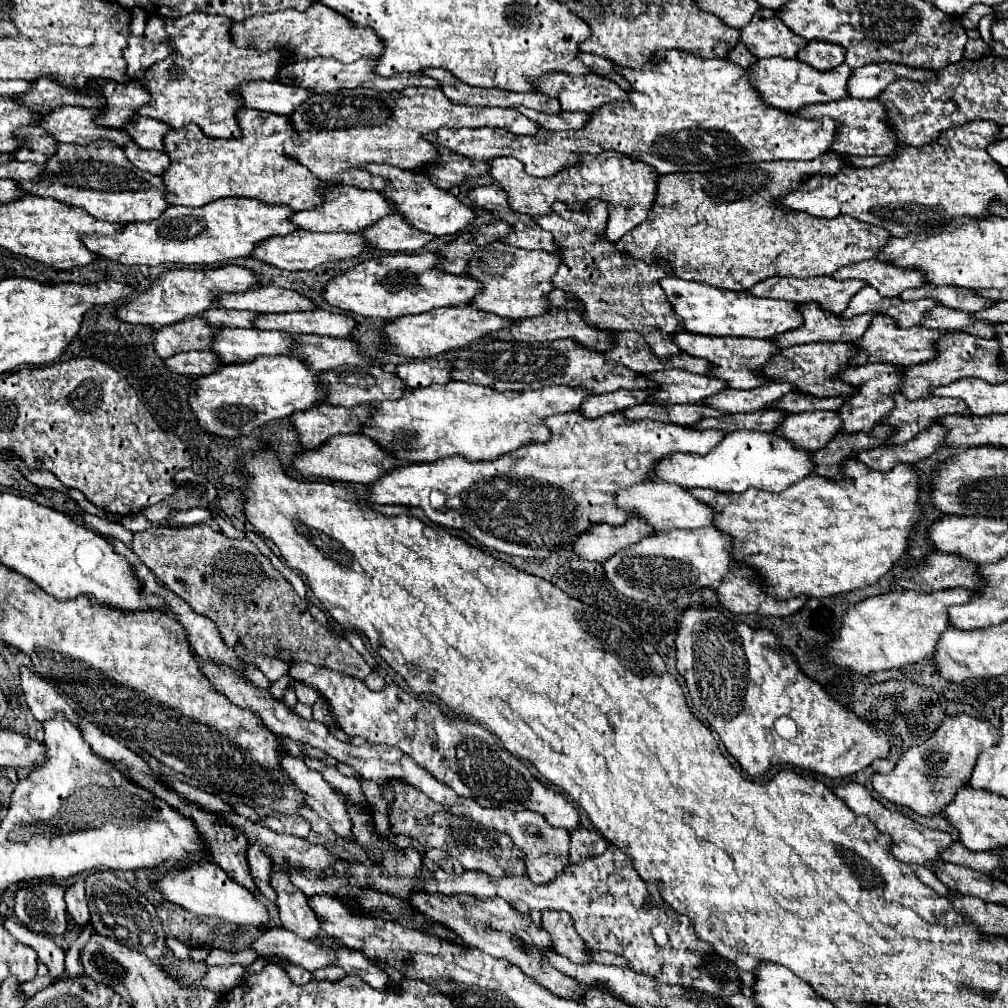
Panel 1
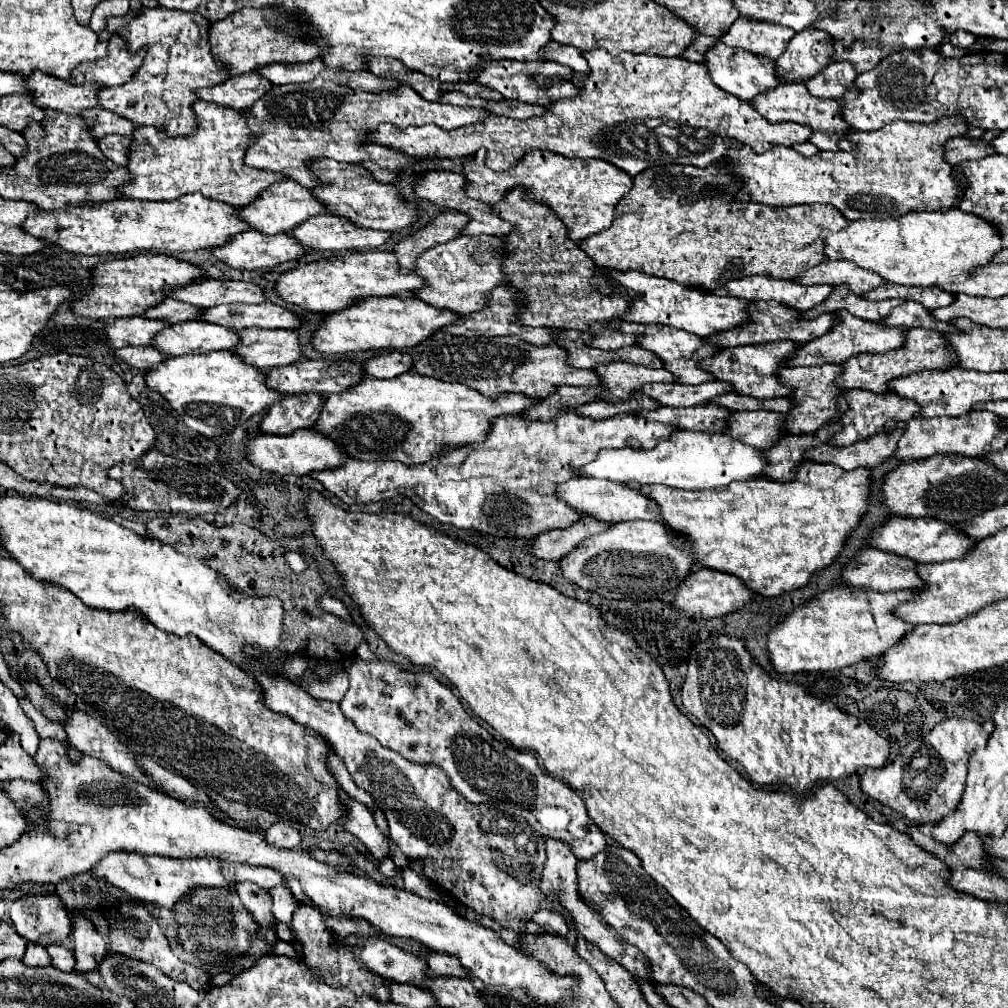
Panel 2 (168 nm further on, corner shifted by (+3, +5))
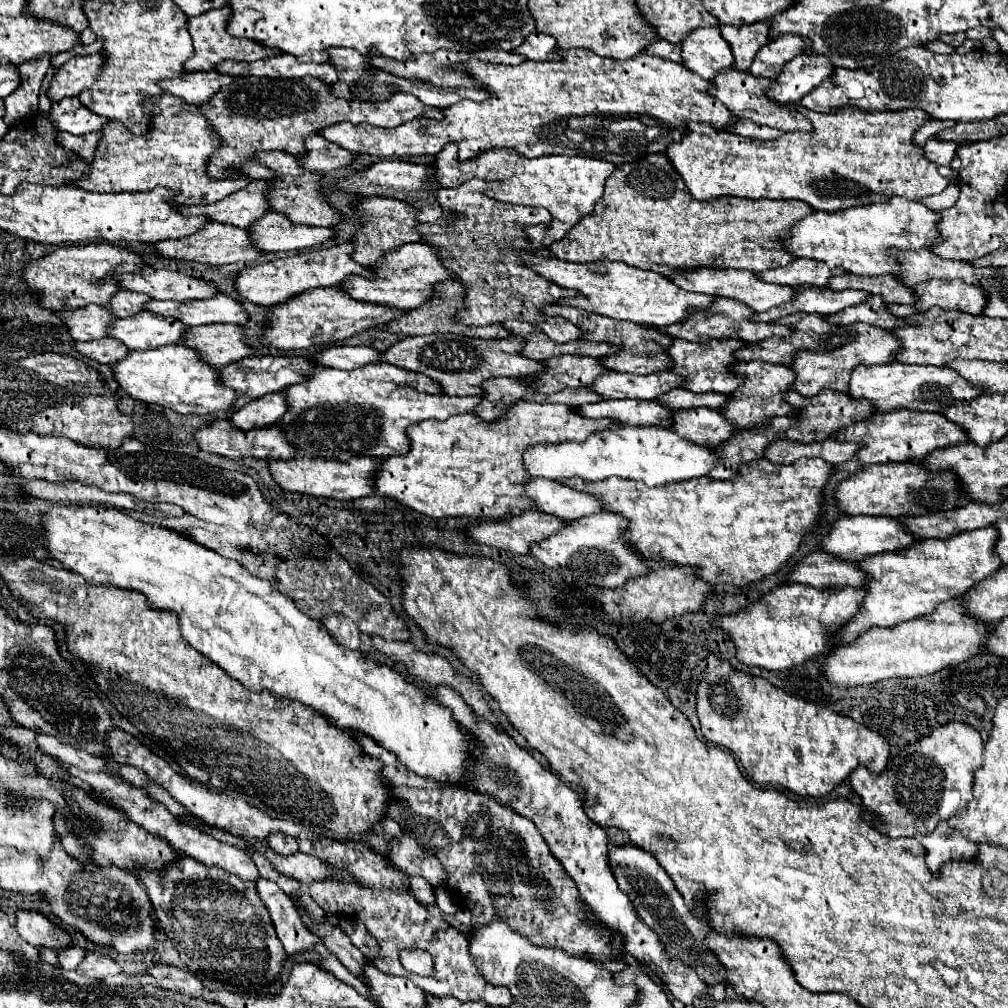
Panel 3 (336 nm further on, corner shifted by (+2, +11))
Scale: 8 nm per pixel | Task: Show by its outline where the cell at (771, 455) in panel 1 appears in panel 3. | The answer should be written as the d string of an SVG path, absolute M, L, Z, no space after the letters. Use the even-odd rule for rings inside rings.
M610 427L596 431L586 441L564 441L564 443L538 443L534 447L528 447L522 455L524 469L530 477L546 477L546 479L566 479L566 477L580 477L584 481L602 481L612 475L622 479L640 479L648 487L674 483L674 481L688 481L706 475L712 465L716 465L716 457L712 449L708 447L696 447L684 439L678 439L678 435L670 429L660 427Z

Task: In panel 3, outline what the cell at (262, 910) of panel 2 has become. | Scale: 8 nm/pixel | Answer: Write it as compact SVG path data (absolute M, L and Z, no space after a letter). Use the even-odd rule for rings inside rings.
M258 879L258 891L260 891L260 897L264 899L264 905L268 907L272 915L278 939L282 941L290 957L304 951L314 951L314 945L322 943L318 935L312 935L306 929L306 925L298 917L296 907L292 907L292 901L274 881Z

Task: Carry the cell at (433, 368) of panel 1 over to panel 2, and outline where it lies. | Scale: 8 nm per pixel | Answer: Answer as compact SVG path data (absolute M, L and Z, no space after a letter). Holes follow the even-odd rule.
M393 351L393 353L385 353L385 355L379 355L379 357L373 357L367 361L367 373L371 377L377 377L377 379L395 379L407 371L413 369L413 357L407 355L407 353L401 353L401 351Z

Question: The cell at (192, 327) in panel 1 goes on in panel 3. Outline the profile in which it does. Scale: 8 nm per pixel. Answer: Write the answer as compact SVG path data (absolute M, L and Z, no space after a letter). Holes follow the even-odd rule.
M94 303L62 315L62 323L74 341L92 341L104 337L104 327L108 327L110 321L110 311Z

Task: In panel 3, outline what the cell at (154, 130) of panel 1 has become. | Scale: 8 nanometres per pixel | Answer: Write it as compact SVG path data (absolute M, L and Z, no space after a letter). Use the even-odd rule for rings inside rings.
M76 97L64 99L62 103L52 105L50 123L54 125L56 131L68 131L68 133L90 133L90 131L100 131L100 127L108 121L106 117L100 117L86 107L80 105Z

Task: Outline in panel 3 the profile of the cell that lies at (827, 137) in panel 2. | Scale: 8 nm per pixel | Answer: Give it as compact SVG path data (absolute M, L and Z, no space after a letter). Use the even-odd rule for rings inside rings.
M728 69L728 71L718 71L716 73L708 93L712 97L716 97L720 103L724 103L732 115L736 115L740 119L750 119L756 125L774 127L774 129L780 129L780 131L812 131L812 125L808 123L808 119L804 119L796 111L788 111L786 105L780 105L780 103L776 103L776 101L772 101L764 95L764 91L770 87L770 83L772 83L770 79L754 77L748 71Z

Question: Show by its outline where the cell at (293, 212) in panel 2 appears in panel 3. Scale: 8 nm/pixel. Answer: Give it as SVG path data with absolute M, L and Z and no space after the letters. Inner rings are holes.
M250 181L248 187L228 195L226 199L212 203L212 205L194 205L194 207L180 207L182 215L204 215L206 219L242 227L246 229L252 219L264 215L264 181Z

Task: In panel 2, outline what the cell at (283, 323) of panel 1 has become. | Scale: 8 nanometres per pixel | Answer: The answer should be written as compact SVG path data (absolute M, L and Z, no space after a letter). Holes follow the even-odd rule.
M273 303L217 305L217 307L211 307L211 309L205 309L203 321L229 325L233 329L249 329L249 327L299 329L303 325L303 319L299 315L295 315L287 307L273 305Z

